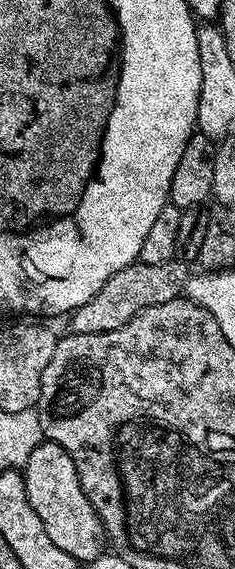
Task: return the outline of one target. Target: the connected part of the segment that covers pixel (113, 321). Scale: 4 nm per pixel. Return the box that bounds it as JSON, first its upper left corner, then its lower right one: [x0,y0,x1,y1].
[70,261,188,335]

